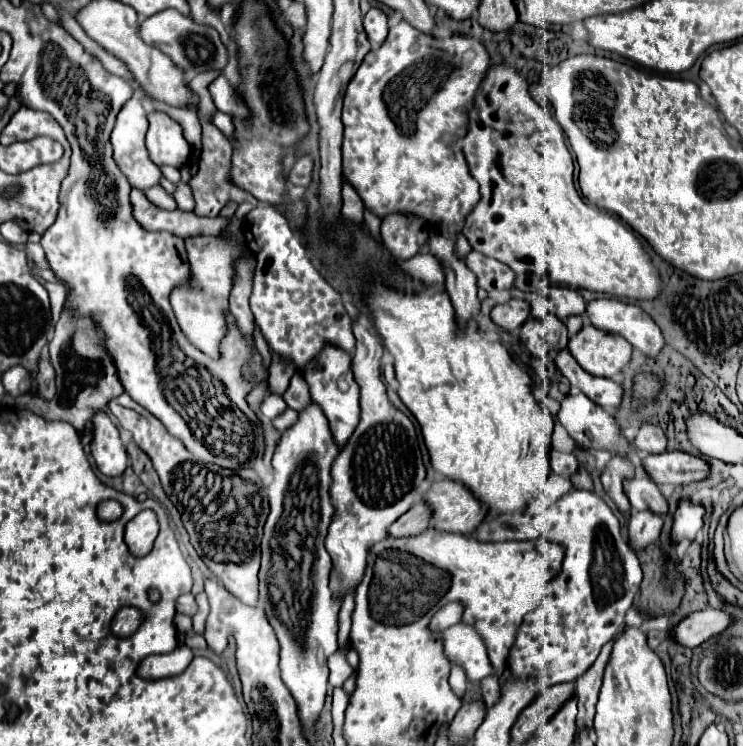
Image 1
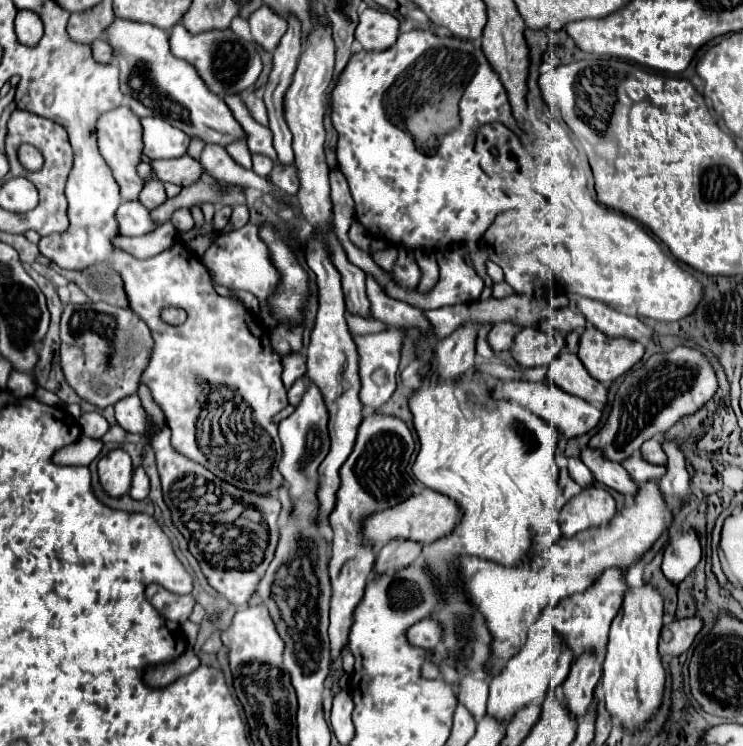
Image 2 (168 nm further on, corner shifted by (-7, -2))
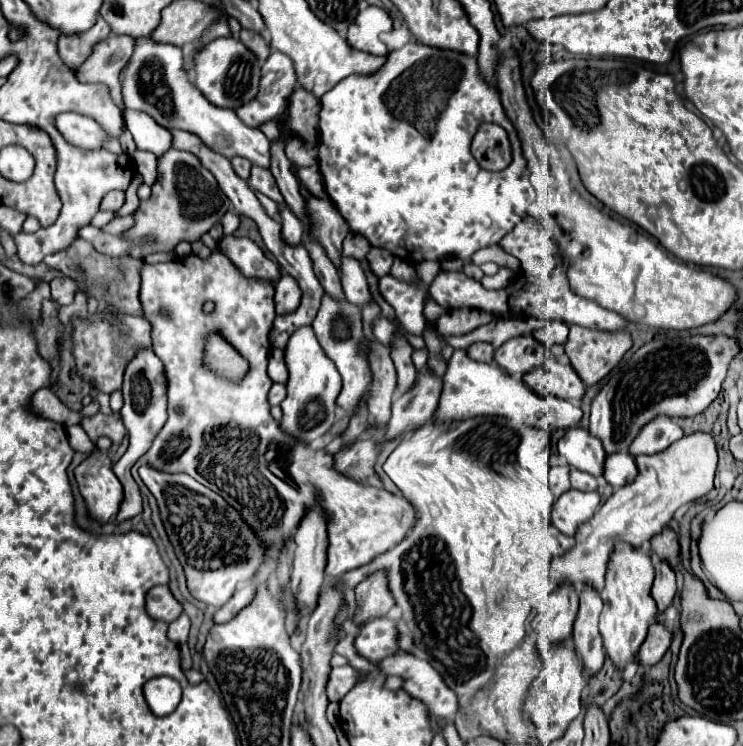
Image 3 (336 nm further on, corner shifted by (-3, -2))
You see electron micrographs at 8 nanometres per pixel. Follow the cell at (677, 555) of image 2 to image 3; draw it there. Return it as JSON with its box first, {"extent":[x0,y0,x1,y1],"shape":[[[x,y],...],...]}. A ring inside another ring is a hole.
{"extent":[651,561,677,613],"shape":[[[665,561],[657,563],[655,565],[655,581],[651,587],[651,597],[657,603],[657,613],[663,613],[671,605],[675,591],[677,591],[675,571]]]}

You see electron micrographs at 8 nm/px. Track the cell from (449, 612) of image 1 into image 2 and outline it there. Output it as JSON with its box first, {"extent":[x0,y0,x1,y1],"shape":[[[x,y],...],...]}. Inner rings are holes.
{"extent":[407,619,443,649],"shape":[[[423,619],[419,623],[415,623],[409,631],[407,631],[407,639],[417,645],[417,647],[423,647],[423,649],[435,649],[441,639],[443,639],[443,629],[441,629],[441,623],[435,621],[435,619]]]}

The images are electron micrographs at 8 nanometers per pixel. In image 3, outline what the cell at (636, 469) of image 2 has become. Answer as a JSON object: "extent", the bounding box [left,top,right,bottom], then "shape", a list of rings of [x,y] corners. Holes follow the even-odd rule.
{"extent":[603,453,637,487],"shape":[[[613,453],[607,455],[605,465],[603,465],[603,479],[611,485],[611,487],[623,487],[627,483],[631,483],[637,475],[637,465],[635,459],[629,453]]]}

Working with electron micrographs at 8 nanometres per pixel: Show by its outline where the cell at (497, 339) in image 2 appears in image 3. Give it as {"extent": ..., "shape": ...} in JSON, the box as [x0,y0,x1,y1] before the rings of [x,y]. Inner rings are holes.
{"extent":[467,343,493,363],"shape":[[[475,343],[475,345],[471,345],[469,349],[467,349],[467,355],[471,357],[471,359],[477,359],[477,361],[481,361],[481,363],[491,363],[493,361],[493,345],[489,345],[489,343]]]}

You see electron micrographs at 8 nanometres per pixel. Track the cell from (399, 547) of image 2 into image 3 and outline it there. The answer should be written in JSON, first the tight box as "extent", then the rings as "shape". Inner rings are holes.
{"extent":[351,573,395,625],"shape":[[[383,573],[369,575],[363,583],[359,583],[355,595],[357,595],[357,609],[351,617],[355,625],[363,625],[369,619],[385,617],[389,609],[395,605],[387,589],[387,577]]]}

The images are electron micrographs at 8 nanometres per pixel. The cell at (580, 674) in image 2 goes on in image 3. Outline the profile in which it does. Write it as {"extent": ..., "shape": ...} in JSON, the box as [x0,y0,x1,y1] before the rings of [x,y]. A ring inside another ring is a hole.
{"extent":[573,585,603,675],"shape":[[[585,585],[579,593],[579,613],[573,625],[573,645],[583,659],[587,675],[595,675],[603,661],[603,639],[599,635],[599,613],[601,613],[601,597],[595,587]]]}

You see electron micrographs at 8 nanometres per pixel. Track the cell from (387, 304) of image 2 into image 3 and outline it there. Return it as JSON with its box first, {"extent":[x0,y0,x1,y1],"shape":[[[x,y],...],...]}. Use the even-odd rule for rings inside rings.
{"extent":[339,257,371,307],"shape":[[[353,257],[341,259],[339,277],[341,277],[343,293],[345,293],[347,301],[351,301],[351,303],[355,303],[359,307],[363,307],[365,303],[371,301],[367,279],[365,279],[363,269],[361,269],[361,265],[359,265],[357,259],[353,259]]]}

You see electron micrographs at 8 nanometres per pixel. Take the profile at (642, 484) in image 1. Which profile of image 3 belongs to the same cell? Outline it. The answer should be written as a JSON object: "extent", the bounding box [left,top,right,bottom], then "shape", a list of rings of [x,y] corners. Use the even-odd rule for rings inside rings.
{"extent":[557,427,605,477],"shape":[[[583,427],[569,429],[557,441],[557,451],[561,457],[567,459],[571,467],[591,473],[593,477],[603,475],[603,461],[605,461],[603,445],[587,429]]]}

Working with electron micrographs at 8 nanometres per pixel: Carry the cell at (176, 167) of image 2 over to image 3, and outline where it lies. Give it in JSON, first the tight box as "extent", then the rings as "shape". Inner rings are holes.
{"extent":[115,175,141,217],"shape":[[[135,175],[135,179],[133,179],[131,187],[125,191],[125,195],[127,195],[125,205],[123,205],[119,211],[115,211],[115,215],[117,215],[117,217],[125,217],[125,215],[129,215],[129,213],[133,213],[133,211],[137,209],[137,205],[139,205],[137,187],[139,187],[139,183],[141,183],[141,177],[139,177],[139,175]]]}

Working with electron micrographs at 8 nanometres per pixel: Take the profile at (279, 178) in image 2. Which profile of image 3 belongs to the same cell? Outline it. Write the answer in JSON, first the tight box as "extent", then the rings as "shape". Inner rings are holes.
{"extent":[247,167,283,207],"shape":[[[253,167],[253,169],[251,169],[251,177],[249,177],[247,183],[249,183],[249,187],[251,187],[253,191],[261,191],[261,193],[267,195],[269,199],[273,199],[279,207],[283,205],[283,197],[281,197],[281,193],[279,193],[279,189],[277,189],[277,185],[275,185],[275,179],[273,179],[273,175],[271,175],[269,169]]]}

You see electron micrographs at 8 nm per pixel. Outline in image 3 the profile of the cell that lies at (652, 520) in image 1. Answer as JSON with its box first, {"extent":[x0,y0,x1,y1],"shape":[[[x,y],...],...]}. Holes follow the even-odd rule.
{"extent":[629,415,683,455],"shape":[[[661,415],[659,419],[651,419],[651,423],[647,423],[639,435],[633,439],[631,443],[631,449],[629,453],[631,455],[639,455],[639,441],[641,443],[641,453],[645,455],[653,455],[653,453],[661,453],[665,451],[673,441],[681,439],[683,437],[683,431],[681,427],[673,421],[673,419],[667,419],[665,415]]]}

